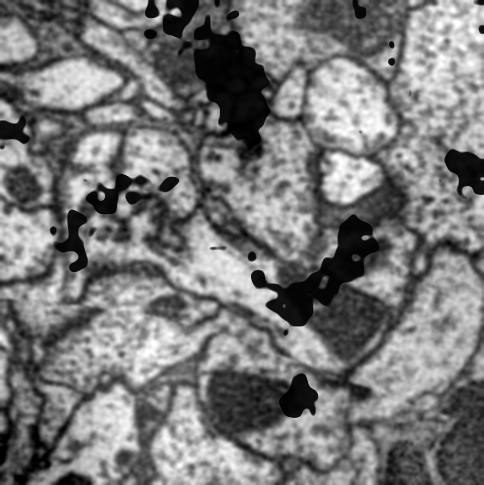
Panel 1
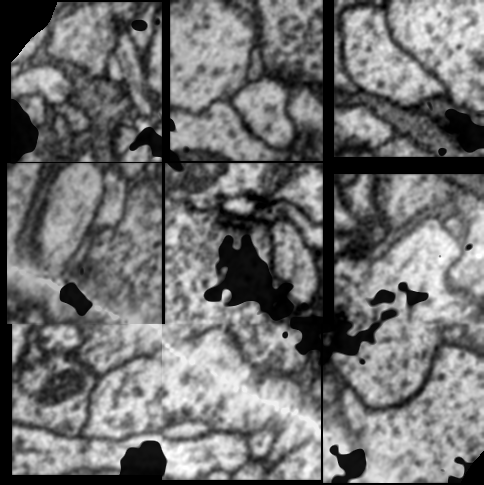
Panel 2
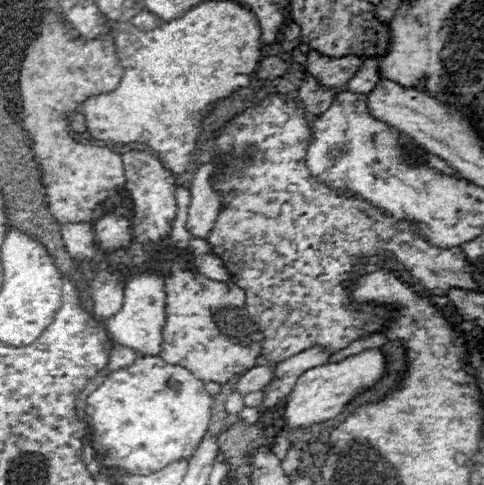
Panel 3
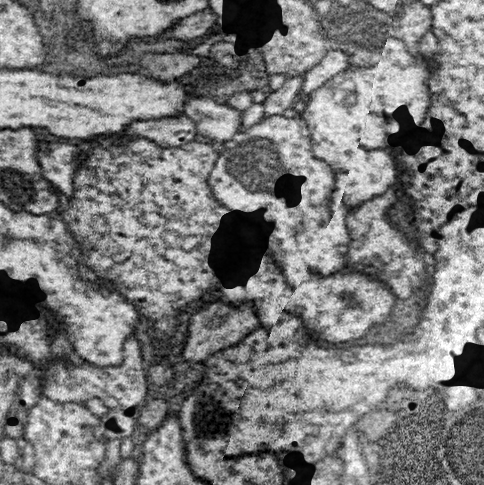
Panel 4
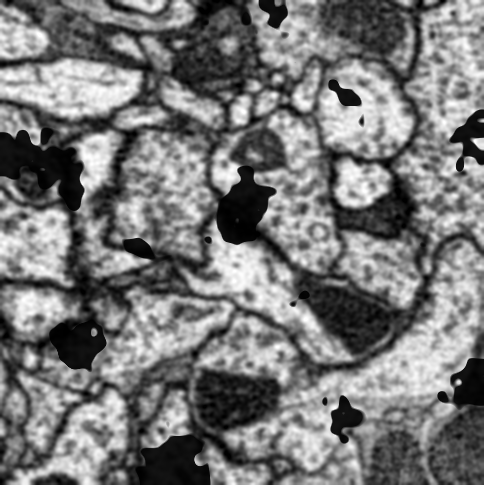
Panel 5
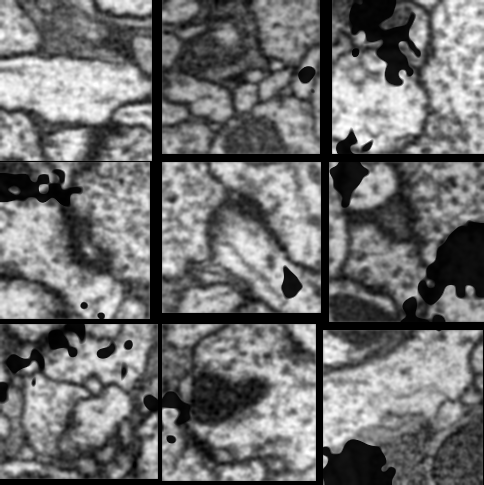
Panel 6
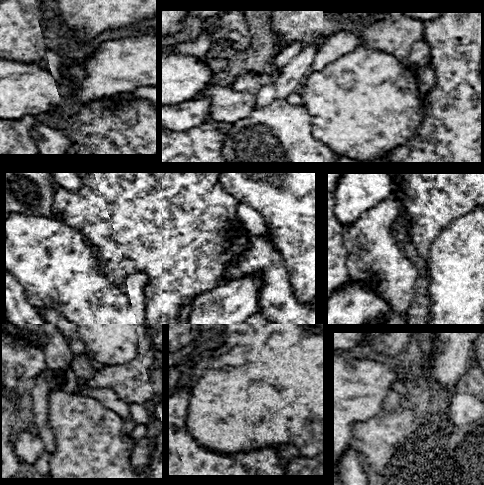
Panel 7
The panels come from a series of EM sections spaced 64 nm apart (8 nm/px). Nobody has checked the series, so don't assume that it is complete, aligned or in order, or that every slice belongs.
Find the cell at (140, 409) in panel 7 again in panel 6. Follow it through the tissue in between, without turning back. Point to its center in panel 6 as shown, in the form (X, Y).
(96, 419)

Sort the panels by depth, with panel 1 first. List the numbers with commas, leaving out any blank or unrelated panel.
1, 5, 6, 4, 7, 2, 3

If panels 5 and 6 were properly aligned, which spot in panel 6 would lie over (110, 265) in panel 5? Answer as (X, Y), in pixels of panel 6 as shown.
(98, 260)

